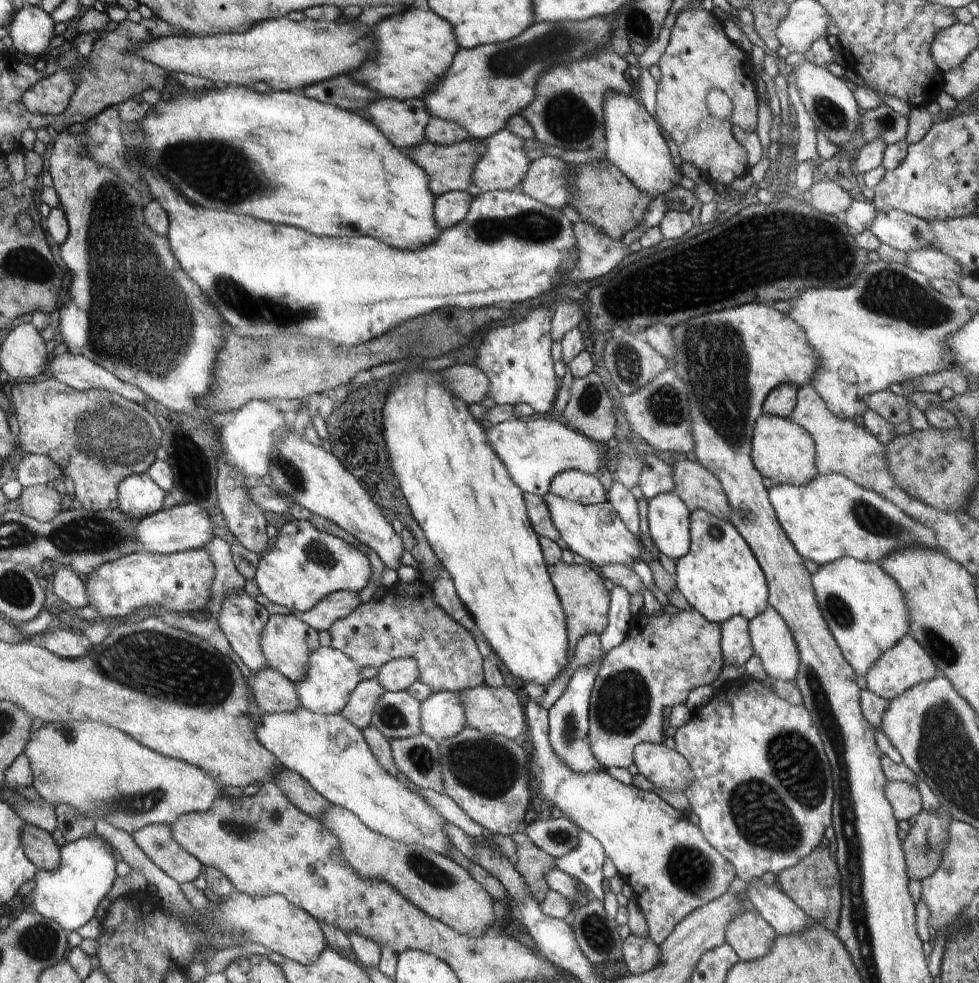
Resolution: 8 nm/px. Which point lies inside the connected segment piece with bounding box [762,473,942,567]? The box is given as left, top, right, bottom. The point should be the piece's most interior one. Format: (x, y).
(830, 518)

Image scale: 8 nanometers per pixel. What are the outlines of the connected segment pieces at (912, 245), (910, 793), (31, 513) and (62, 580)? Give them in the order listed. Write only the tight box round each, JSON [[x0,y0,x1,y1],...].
[[869,209,937,253],[885,780,922,822],[19,485,62,523],[49,565,89,609]]

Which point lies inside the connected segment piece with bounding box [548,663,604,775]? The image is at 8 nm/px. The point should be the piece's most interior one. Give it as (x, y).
(569, 717)

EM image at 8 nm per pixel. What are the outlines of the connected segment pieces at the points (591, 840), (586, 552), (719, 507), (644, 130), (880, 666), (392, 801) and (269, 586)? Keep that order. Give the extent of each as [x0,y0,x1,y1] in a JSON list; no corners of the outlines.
[[554,828,607,900],[543,492,643,569],[672,460,733,522],[603,93,684,199],[865,633,938,701],[253,707,453,857],[256,519,371,613]]

